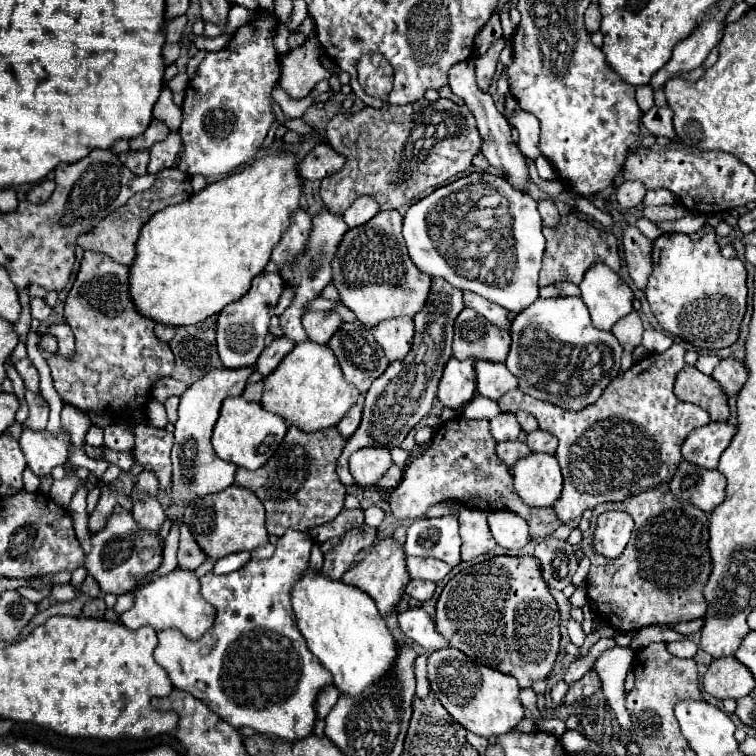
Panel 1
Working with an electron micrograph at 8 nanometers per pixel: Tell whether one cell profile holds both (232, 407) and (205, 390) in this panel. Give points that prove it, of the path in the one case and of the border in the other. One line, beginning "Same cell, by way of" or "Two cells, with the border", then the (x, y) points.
Two cells, with the border (238, 467), (232, 462), (219, 458), (215, 450), (213, 450), (210, 439), (214, 425), (217, 423), (223, 400), (241, 395)

